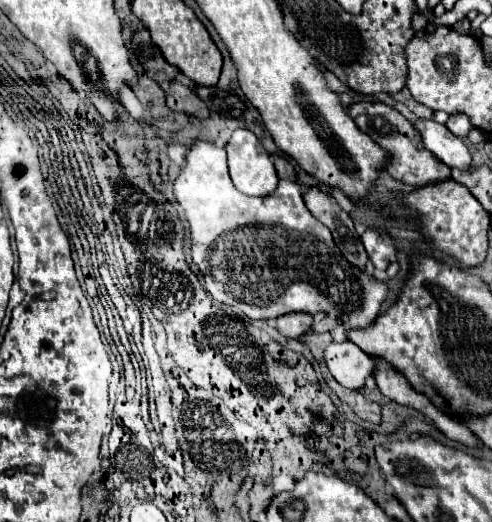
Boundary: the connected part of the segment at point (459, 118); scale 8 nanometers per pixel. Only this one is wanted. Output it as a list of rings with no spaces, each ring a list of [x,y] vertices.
[[[454,114],[454,116],[448,118],[446,128],[448,128],[452,134],[456,134],[458,138],[464,138],[464,136],[470,134],[470,130],[472,130],[474,126],[472,126],[472,122],[470,122],[468,116],[464,116],[464,114]]]

